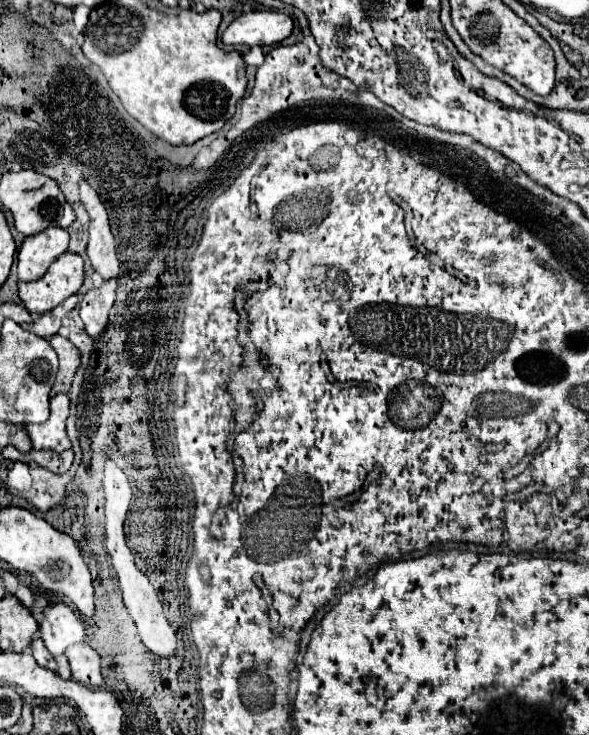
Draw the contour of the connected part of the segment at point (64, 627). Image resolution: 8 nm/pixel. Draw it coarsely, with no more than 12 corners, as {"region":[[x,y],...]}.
{"region":[[66,604],[44,610],[40,636],[60,656],[84,642],[84,626]]}

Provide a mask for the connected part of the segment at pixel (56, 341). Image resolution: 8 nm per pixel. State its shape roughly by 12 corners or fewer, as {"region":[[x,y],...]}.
{"region":[[58,334],[50,338],[60,358],[52,392],[68,392],[80,366],[78,350]]}

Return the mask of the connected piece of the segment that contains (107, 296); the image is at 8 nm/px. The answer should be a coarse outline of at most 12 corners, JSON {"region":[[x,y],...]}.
{"region":[[116,280],[88,290],[80,318],[96,338],[108,324],[116,300]]}

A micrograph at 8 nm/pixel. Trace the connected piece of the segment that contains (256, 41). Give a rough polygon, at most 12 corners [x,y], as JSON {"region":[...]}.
{"region":[[244,12],[222,34],[226,46],[280,44],[292,18]]}

